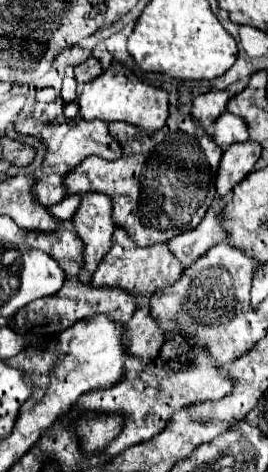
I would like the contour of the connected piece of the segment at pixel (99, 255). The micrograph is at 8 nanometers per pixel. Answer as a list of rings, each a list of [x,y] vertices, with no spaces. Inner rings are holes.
[[[96,192],[84,194],[82,204],[74,214],[74,230],[84,242],[84,268],[80,272],[80,280],[90,282],[98,264],[110,250],[112,234],[116,230],[110,198]]]

